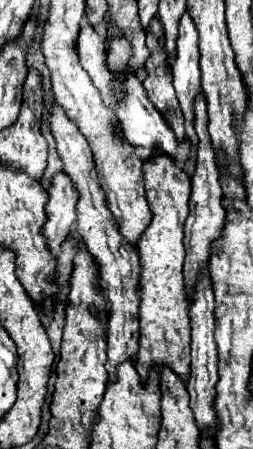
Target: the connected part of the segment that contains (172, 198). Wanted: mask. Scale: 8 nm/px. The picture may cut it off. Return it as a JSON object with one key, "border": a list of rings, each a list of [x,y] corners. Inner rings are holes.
{"border":[[[157,155],[145,161],[145,191],[147,201],[153,213],[153,219],[141,239],[137,241],[141,253],[141,339],[137,351],[137,373],[145,377],[149,373],[149,365],[153,369],[161,369],[161,365],[169,365],[175,373],[185,381],[189,377],[189,341],[191,341],[191,325],[189,325],[189,301],[185,301],[185,285],[183,285],[183,225],[189,209],[191,181],[181,167],[171,157]]]}

